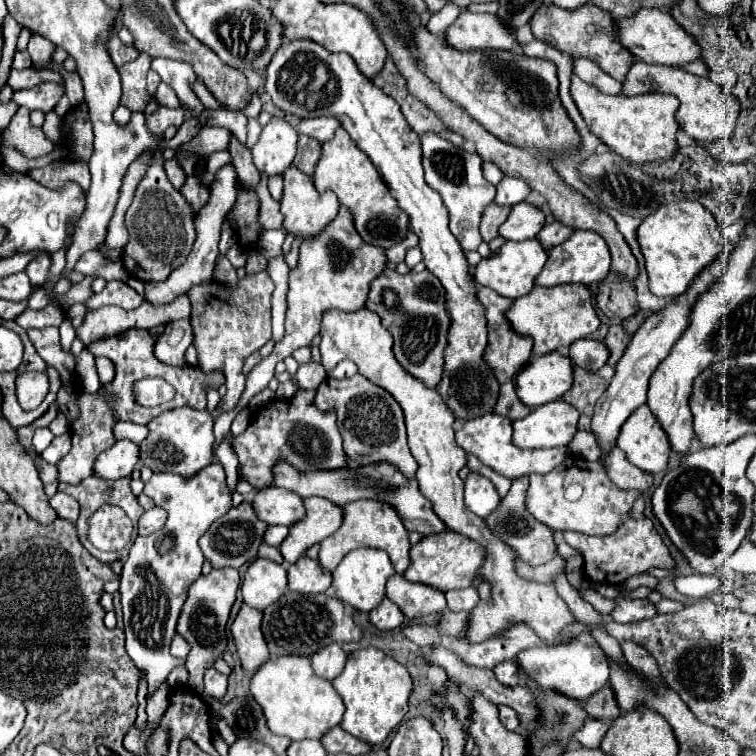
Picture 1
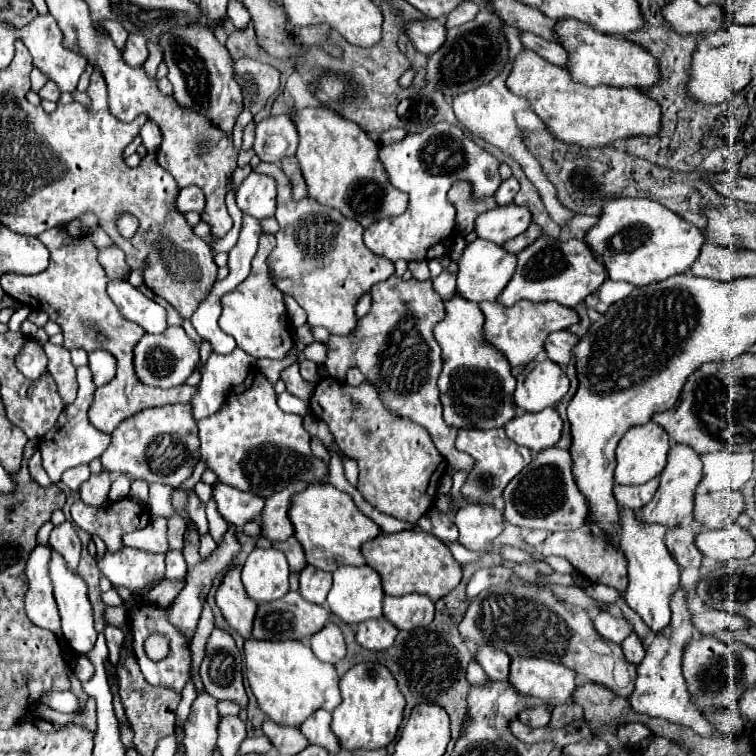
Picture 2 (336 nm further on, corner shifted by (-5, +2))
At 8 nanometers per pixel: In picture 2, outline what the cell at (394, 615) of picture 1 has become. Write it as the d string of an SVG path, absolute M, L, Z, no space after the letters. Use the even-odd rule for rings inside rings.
M386 618L380 620L368 620L360 622L356 630L356 642L366 650L388 650L392 642L396 640L398 630L386 622Z

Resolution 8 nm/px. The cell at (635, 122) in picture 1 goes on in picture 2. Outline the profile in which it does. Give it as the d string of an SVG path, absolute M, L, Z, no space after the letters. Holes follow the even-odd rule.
M522 50L516 56L516 60L512 62L512 70L506 78L506 86L510 92L526 98L532 104L534 112L546 124L550 134L554 134L558 140L568 144L578 144L584 148L608 146L614 140L624 140L628 136L640 136L640 134L654 136L660 128L660 106L656 106L656 102L652 102L652 98L648 98L644 92L636 88L612 88L612 86L588 88L584 84L572 82L572 78L568 78L568 72L564 68L544 62L544 58L540 58L538 54L532 54L532 50Z

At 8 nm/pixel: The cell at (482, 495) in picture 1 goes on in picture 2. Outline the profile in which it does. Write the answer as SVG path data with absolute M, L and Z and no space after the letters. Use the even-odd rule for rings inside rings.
M462 506L454 514L458 542L472 552L486 552L494 538L504 530L502 512L494 506Z

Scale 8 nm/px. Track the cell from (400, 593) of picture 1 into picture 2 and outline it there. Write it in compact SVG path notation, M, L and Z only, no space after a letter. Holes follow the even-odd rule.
M422 594L384 596L384 618L398 630L422 628L434 618L434 602Z

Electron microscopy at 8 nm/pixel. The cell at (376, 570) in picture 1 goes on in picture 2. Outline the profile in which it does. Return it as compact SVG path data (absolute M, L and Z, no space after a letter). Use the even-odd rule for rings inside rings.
M342 566L334 572L334 584L326 602L332 614L338 616L344 624L360 624L370 618L382 618L382 598L384 590L380 576L370 566Z

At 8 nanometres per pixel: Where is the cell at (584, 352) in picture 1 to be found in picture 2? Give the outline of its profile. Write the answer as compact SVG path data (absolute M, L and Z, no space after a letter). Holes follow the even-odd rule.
M560 330L560 332L552 332L548 338L546 338L546 344L544 344L544 350L546 350L546 356L556 362L556 364L570 364L572 362L572 348L576 346L578 342L578 336L574 336L572 332L568 330Z

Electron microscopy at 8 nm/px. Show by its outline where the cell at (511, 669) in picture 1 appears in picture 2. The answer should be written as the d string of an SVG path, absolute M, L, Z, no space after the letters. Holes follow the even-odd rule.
M480 646L476 650L474 658L482 670L488 674L492 680L506 680L508 678L508 666L510 666L510 654L506 654L500 648L494 646Z

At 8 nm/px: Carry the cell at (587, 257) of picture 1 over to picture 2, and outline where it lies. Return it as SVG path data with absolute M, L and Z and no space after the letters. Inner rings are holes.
M540 236L530 246L520 250L516 258L518 258L516 270L506 288L496 298L496 302L500 302L502 306L512 306L520 300L530 300L530 302L558 302L566 308L574 308L588 294L596 292L606 278L604 266L594 260L592 252L582 240L562 242L558 238Z

